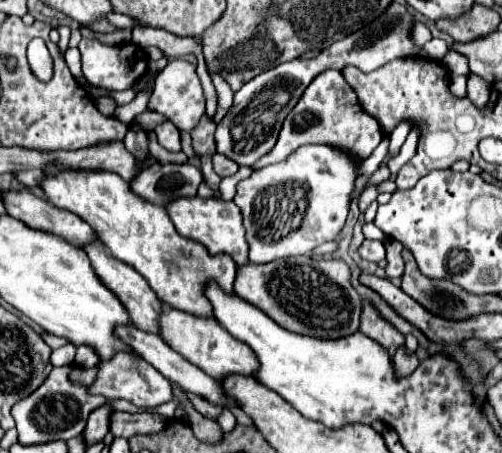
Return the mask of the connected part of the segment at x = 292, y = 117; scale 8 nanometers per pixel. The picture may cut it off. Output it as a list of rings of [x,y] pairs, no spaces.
[[[329,69],[323,71],[313,79],[313,83],[305,89],[303,97],[295,105],[295,109],[287,115],[283,129],[279,133],[277,145],[265,159],[259,159],[253,169],[265,167],[269,163],[283,161],[289,153],[293,153],[297,147],[307,143],[325,143],[325,145],[341,145],[349,151],[353,151],[359,159],[365,159],[371,155],[371,151],[381,141],[381,127],[377,119],[373,119],[369,113],[361,111],[361,105],[357,103],[355,91],[345,83],[341,71]]]

